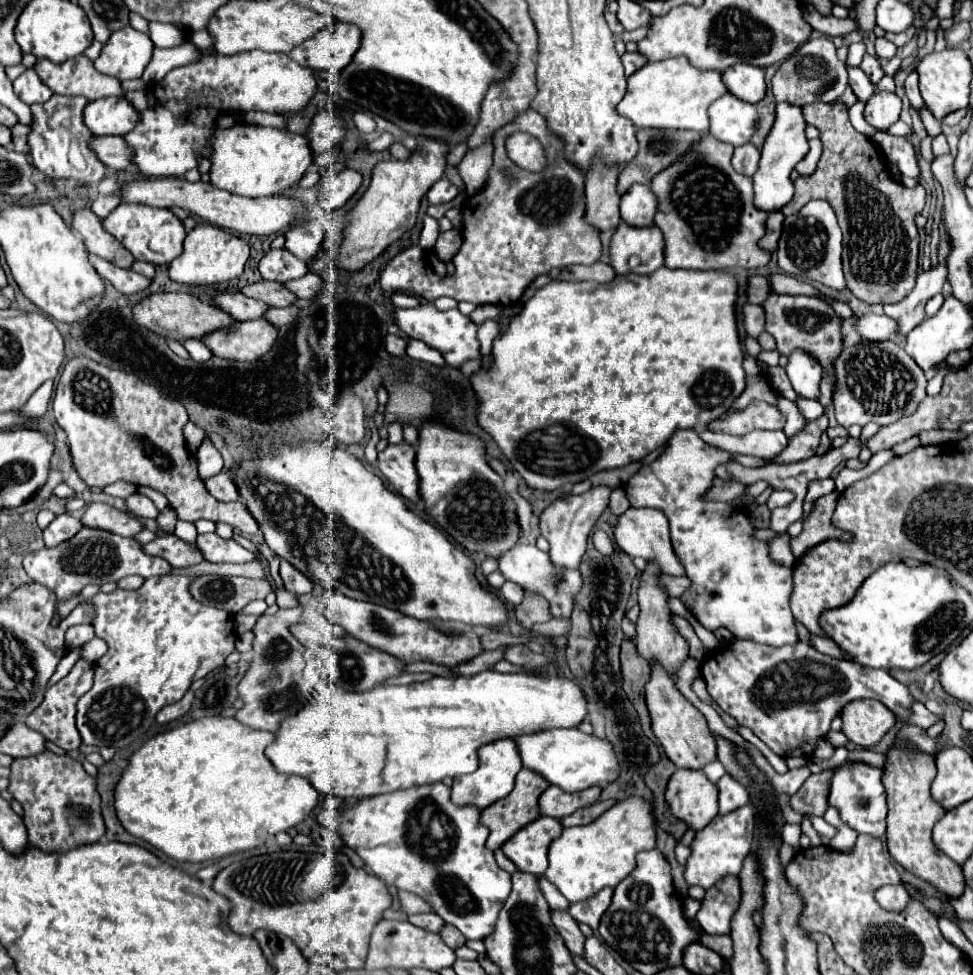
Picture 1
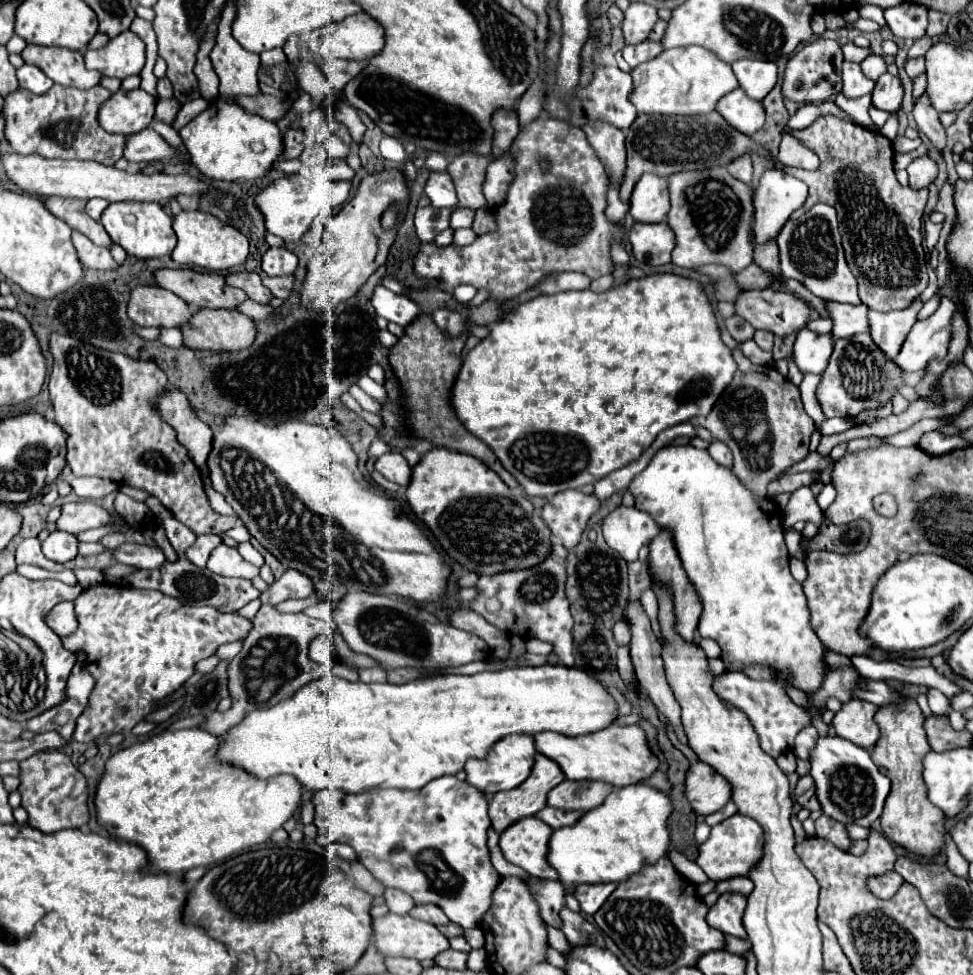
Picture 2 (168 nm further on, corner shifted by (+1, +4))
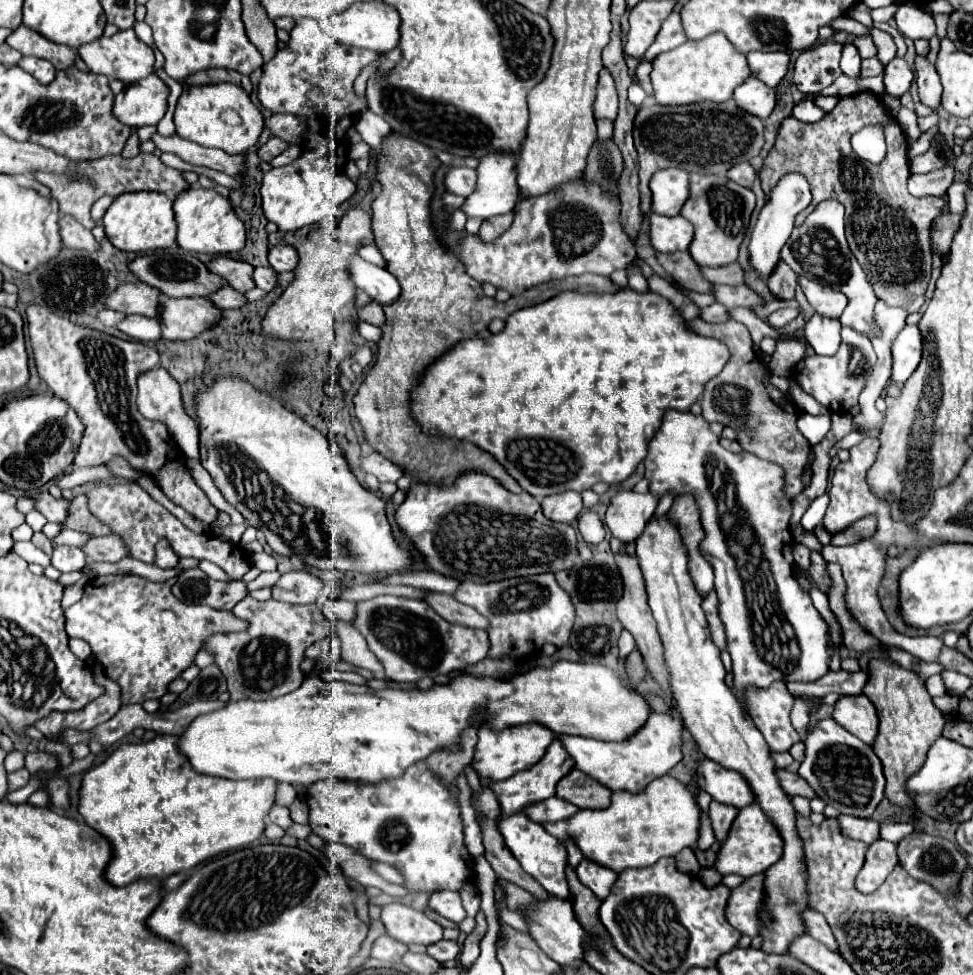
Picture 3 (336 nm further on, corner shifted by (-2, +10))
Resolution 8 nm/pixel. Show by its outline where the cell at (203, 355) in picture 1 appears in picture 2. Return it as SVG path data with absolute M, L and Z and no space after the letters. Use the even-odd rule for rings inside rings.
M160 328L158 342L162 342L164 346L170 346L170 348L180 348L182 346L180 330L178 328Z

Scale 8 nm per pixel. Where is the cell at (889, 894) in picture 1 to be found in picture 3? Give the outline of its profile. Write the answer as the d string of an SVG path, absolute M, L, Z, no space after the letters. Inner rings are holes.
M875 840L875 844L867 848L865 864L857 874L855 888L863 894L875 892L885 882L885 878L893 872L897 862L899 860L895 854L895 844L887 840Z

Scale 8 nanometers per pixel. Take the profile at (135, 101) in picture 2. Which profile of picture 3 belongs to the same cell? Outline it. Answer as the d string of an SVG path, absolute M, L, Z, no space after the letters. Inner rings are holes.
M151 74L141 82L125 86L115 96L113 114L119 122L131 128L155 126L167 110L167 96L167 84L157 74Z

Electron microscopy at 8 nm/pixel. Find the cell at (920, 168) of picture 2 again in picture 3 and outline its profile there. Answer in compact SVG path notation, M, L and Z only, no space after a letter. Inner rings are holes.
M945 166L927 174L909 176L909 192L913 196L943 196L953 180L953 168Z

